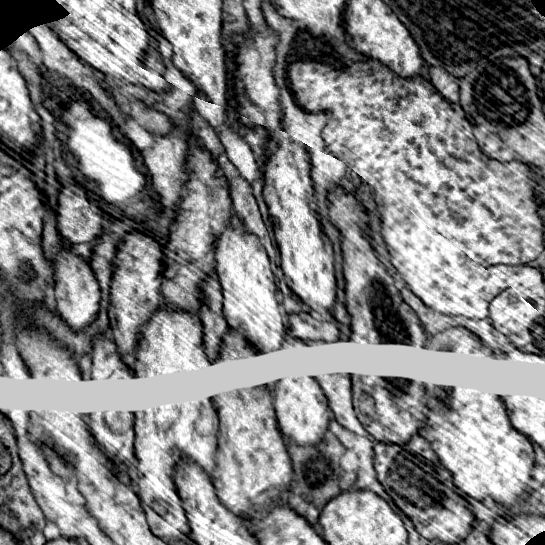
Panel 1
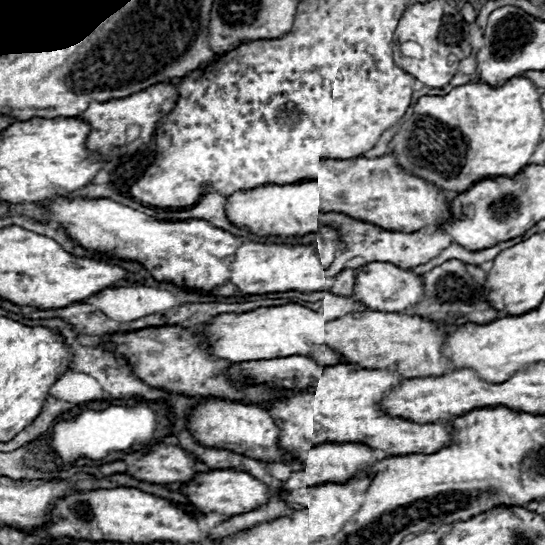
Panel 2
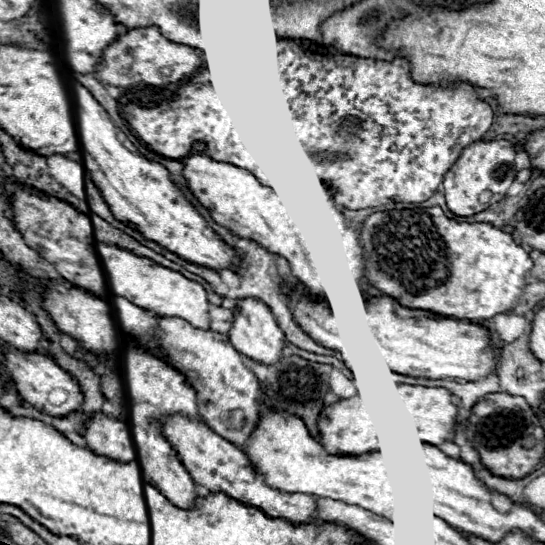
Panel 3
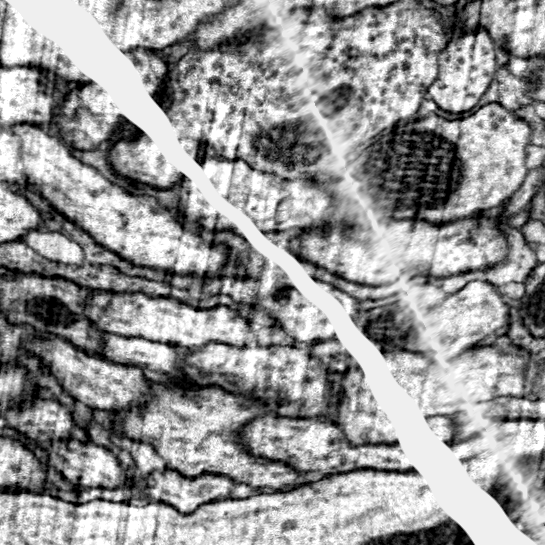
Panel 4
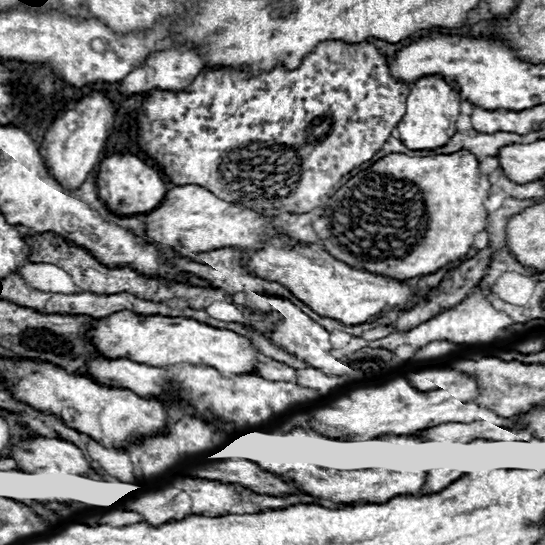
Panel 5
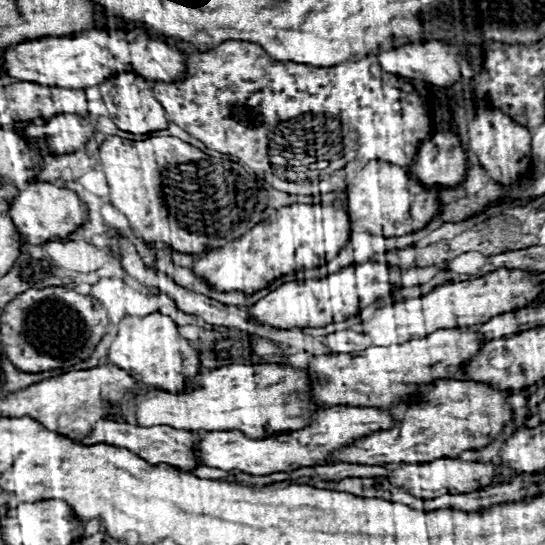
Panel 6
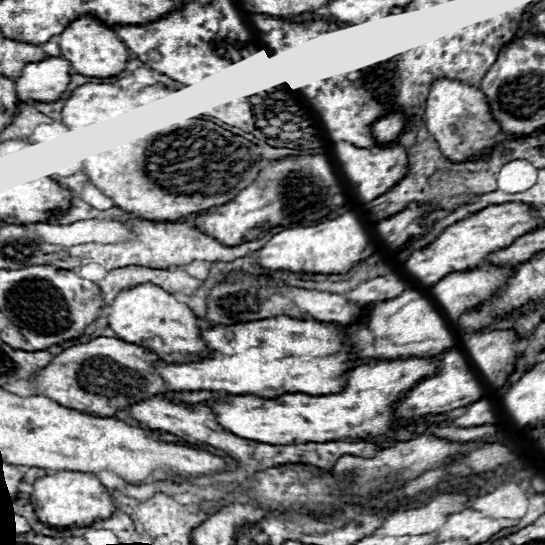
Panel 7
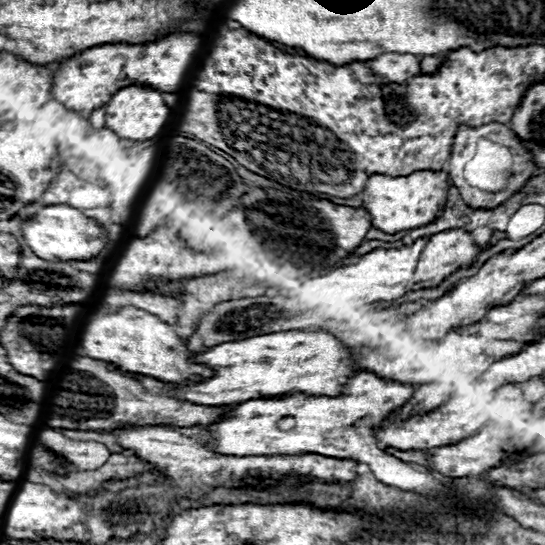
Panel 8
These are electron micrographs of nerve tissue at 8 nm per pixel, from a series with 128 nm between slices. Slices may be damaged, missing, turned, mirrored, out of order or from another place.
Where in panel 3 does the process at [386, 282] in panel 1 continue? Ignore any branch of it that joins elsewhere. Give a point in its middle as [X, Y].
[237, 201]

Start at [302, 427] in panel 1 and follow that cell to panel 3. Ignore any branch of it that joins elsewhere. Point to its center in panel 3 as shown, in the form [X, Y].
[253, 332]

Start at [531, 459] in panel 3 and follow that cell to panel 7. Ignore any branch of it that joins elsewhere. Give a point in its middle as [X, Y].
[35, 309]

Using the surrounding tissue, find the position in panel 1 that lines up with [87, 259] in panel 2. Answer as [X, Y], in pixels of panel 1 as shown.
[211, 39]

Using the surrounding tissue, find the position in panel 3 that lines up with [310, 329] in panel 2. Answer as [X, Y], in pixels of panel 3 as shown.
[201, 314]

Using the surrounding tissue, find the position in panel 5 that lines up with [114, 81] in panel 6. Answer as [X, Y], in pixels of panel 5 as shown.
[441, 95]

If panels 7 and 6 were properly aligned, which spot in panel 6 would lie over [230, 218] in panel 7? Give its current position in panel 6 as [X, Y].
[247, 262]

